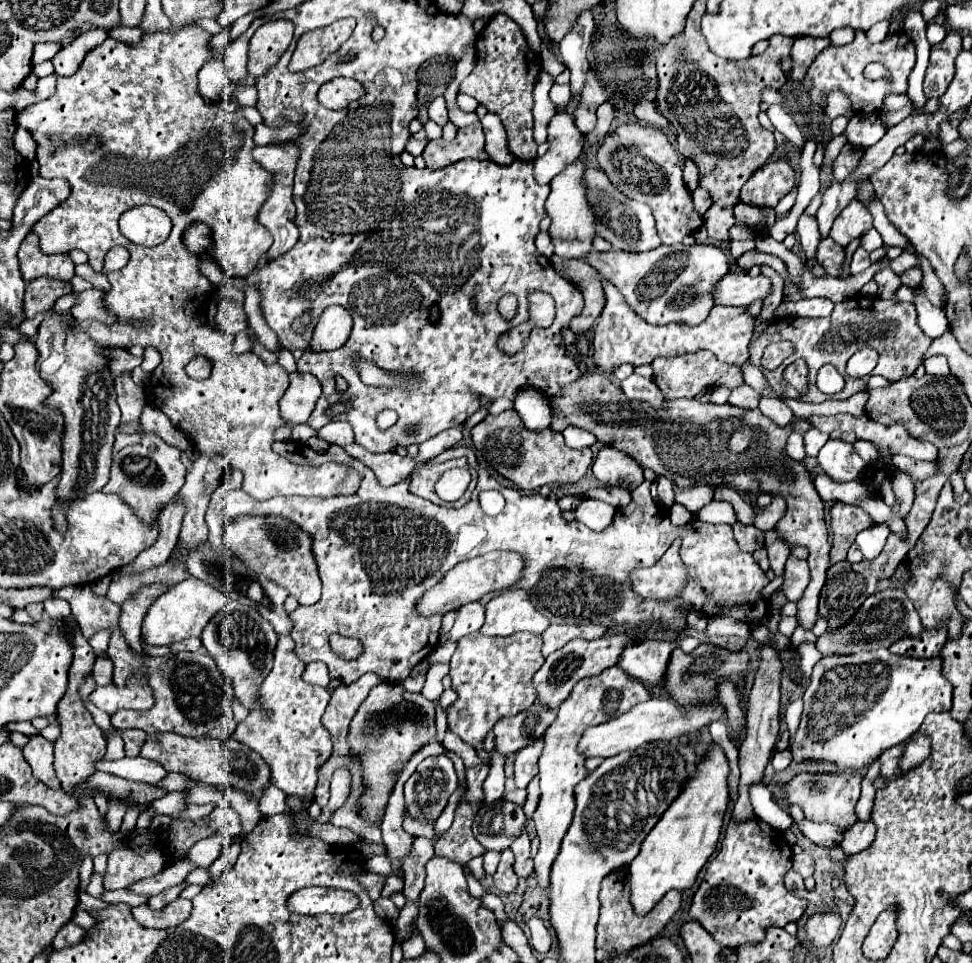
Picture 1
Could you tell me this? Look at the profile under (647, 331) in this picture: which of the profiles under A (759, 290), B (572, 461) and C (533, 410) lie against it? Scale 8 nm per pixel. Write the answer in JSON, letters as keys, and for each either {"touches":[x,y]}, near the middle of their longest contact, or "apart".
{"A":{"touches":[731,305]},"B":"apart","C":"apart"}

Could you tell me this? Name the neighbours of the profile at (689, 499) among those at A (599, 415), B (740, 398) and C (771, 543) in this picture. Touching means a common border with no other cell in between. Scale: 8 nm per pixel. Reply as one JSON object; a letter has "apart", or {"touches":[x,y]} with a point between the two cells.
{"A":{"touches":[696,486]},"B":"apart","C":"apart"}

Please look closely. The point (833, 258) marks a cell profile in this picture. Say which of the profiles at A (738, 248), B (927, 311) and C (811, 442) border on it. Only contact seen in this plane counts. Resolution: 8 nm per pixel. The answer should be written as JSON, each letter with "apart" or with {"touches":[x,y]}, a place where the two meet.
{"A":"apart","B":"apart","C":"apart"}

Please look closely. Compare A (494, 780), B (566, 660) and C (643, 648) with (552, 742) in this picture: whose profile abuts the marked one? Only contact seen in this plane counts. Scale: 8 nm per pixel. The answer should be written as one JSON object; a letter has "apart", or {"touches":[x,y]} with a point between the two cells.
{"A":"apart","B":{"touches":[581,679]},"C":{"touches":[632,676]}}

